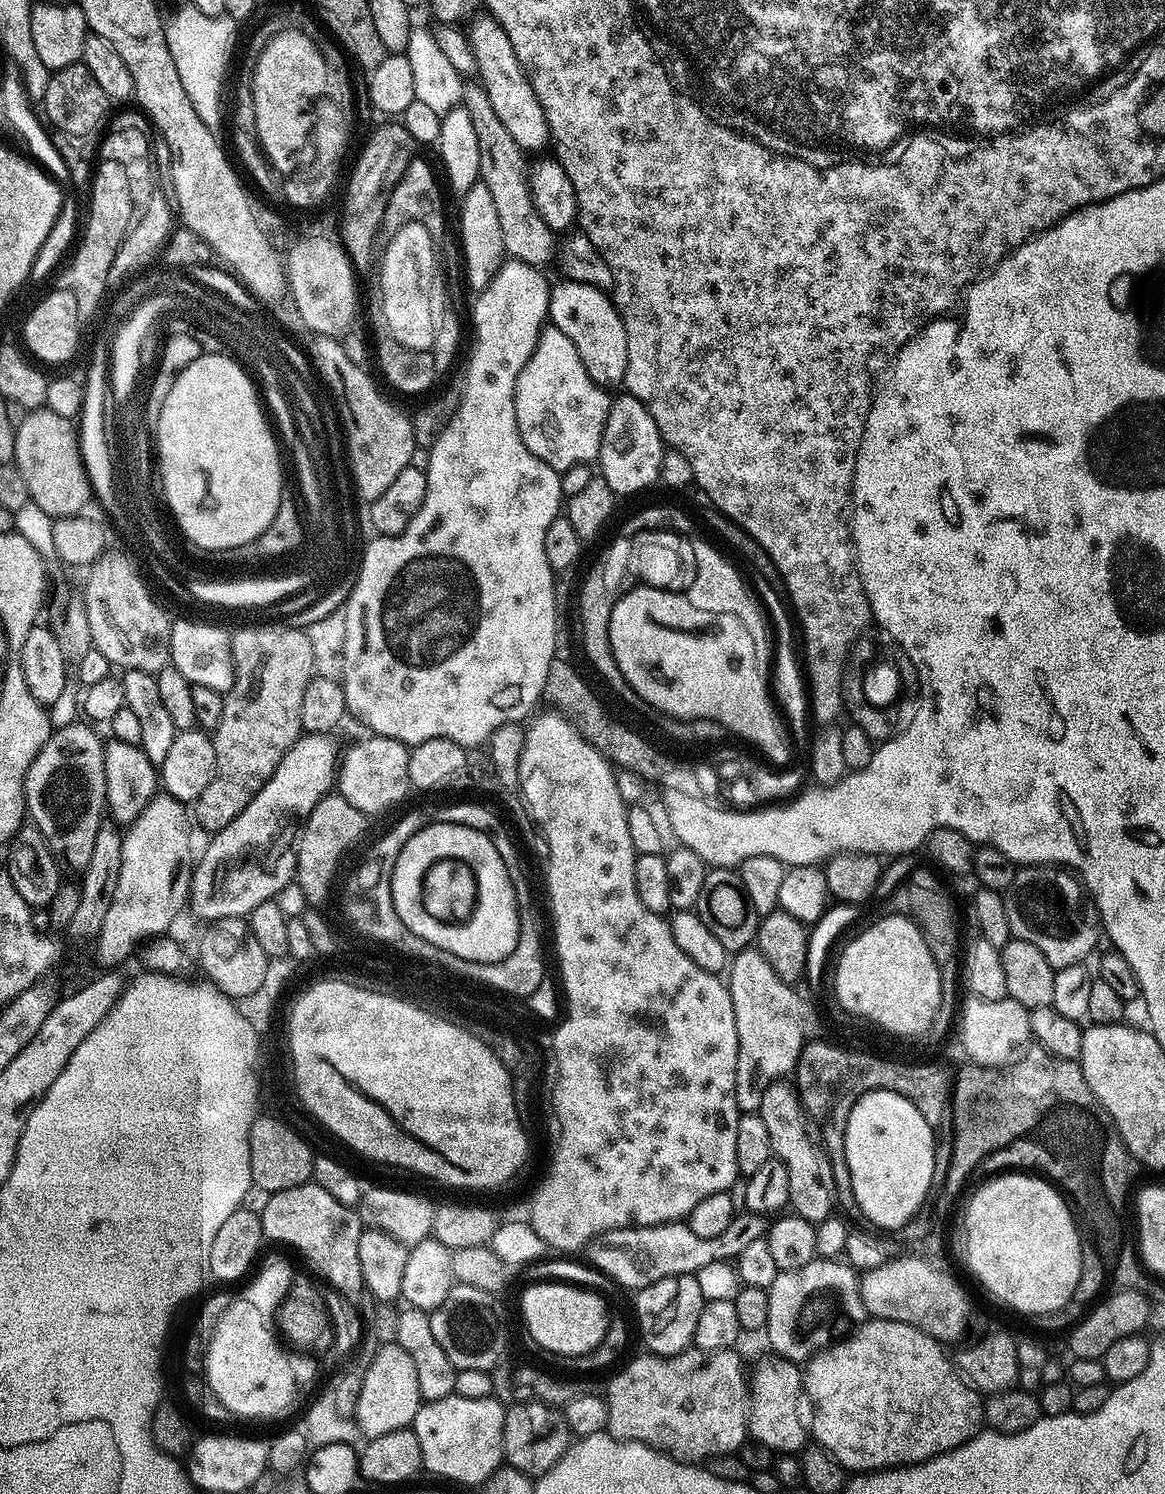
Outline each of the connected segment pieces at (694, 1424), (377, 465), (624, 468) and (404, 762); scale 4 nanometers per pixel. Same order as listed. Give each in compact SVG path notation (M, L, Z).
M695 1346L679 1352L673 1356L654 1356L651 1354L643 1354L644 1356L636 1356L612 1381L606 1384L606 1399L608 1401L608 1427L606 1429L608 1435L616 1440L633 1440L639 1444L650 1446L654 1450L664 1452L668 1456L673 1456L675 1460L681 1460L683 1464L699 1465L701 1462L708 1462L711 1456L724 1456L727 1452L732 1454L739 1453L744 1441L749 1439L748 1435L748 1402L750 1399L750 1384L746 1379L746 1364L740 1361L739 1351L727 1348L726 1350L718 1350L717 1352L704 1352Z
M320 342L315 357L332 381L332 396L338 405L338 416L343 421L342 428L346 433L346 453L348 452L348 460L352 463L350 480L355 495L359 499L361 496L364 502L371 502L390 487L390 482L398 478L401 470L409 468L411 454L417 448L412 421L407 415L404 417L376 389L375 382L364 373L366 371L363 367L346 358L340 346L332 342Z
M627 394L615 397L608 411L606 426L602 430L602 446L598 457L599 475L604 477L610 490L617 497L624 498L631 492L640 492L650 487L652 483L655 485L660 478L665 451L665 442L660 437L658 426L654 426L654 418L650 418L646 406L642 406L638 398Z
M375 734L360 740L348 753L343 753L338 764L338 792L365 817L372 818L392 808L407 792L409 745Z

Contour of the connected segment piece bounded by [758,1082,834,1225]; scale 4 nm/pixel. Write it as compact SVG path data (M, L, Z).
M777 1082L771 1084L762 1094L762 1106L759 1113L762 1122L766 1122L766 1131L770 1134L770 1146L773 1157L781 1160L790 1178L791 1211L806 1218L811 1224L821 1224L834 1212L834 1191L831 1166L827 1159L820 1160L805 1140L802 1122L806 1118L804 1105L800 1102L800 1093L791 1083Z

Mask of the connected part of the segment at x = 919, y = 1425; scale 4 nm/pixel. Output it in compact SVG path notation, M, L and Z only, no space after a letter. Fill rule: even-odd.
M865 1319L859 1328L851 1334L837 1339L827 1348L816 1353L807 1361L802 1372L802 1388L806 1393L806 1400L812 1403L812 1424L810 1420L810 1432L814 1435L815 1443L823 1446L845 1470L852 1474L867 1474L878 1472L882 1468L903 1468L910 1464L923 1464L924 1461L934 1458L943 1452L954 1450L962 1446L968 1440L975 1438L984 1424L984 1400L981 1393L977 1392L963 1376L960 1375L955 1363L946 1353L945 1345L936 1340L930 1334L918 1330L914 1326L906 1326L906 1322L894 1322L893 1320Z

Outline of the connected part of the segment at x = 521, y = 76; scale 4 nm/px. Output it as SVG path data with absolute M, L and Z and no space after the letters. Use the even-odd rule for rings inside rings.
M487 14L470 20L467 21L466 35L470 50L474 50L479 83L484 85L486 98L490 98L490 106L494 106L494 114L498 114L502 126L506 126L510 138L514 138L520 148L531 150L547 145L550 137L542 104L538 102L534 86L530 86L528 75L514 54L514 46L510 46L510 38L506 38L506 30L502 30L500 23Z

